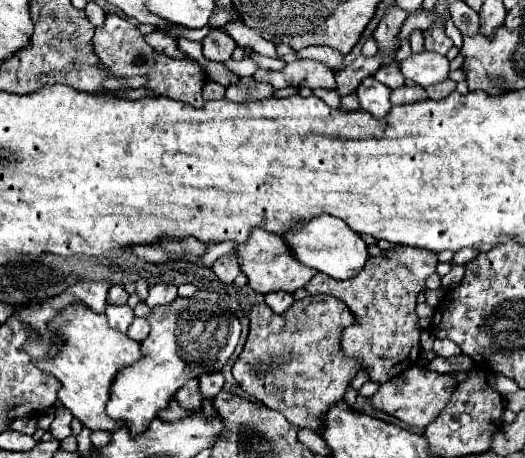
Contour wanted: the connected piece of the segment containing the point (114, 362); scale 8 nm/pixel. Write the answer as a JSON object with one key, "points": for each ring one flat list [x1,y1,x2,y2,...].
{"points":[[75,304,63,310,61,314,55,316,53,322,49,322,49,328,65,340,63,346,59,348,61,352,57,358,49,358,49,342,43,342,39,336,31,336,29,344,25,344,25,350,33,356,33,362,41,366,41,370,53,374,61,382,59,390,59,402,71,410,71,414,89,430,107,430,115,432,117,428,125,426,125,422,115,422,113,418,107,416,105,406,109,402,111,394,111,384,117,376,119,370,123,370,129,364,135,364,141,360,141,350,139,342,131,340,127,334,121,334,113,330,107,324,107,318,103,314,95,314,87,310,87,306]]}

